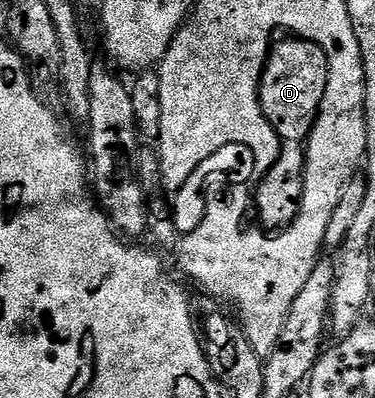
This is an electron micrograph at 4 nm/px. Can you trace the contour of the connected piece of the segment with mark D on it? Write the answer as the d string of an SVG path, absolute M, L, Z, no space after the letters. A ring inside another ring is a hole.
M286 37L272 46L270 57L261 81L261 109L285 142L272 168L259 180L254 195L254 205L260 215L261 226L268 231L281 231L298 217L299 203L303 197L303 175L306 167L305 142L321 109L324 91L327 89L327 57L320 46L302 38Z

